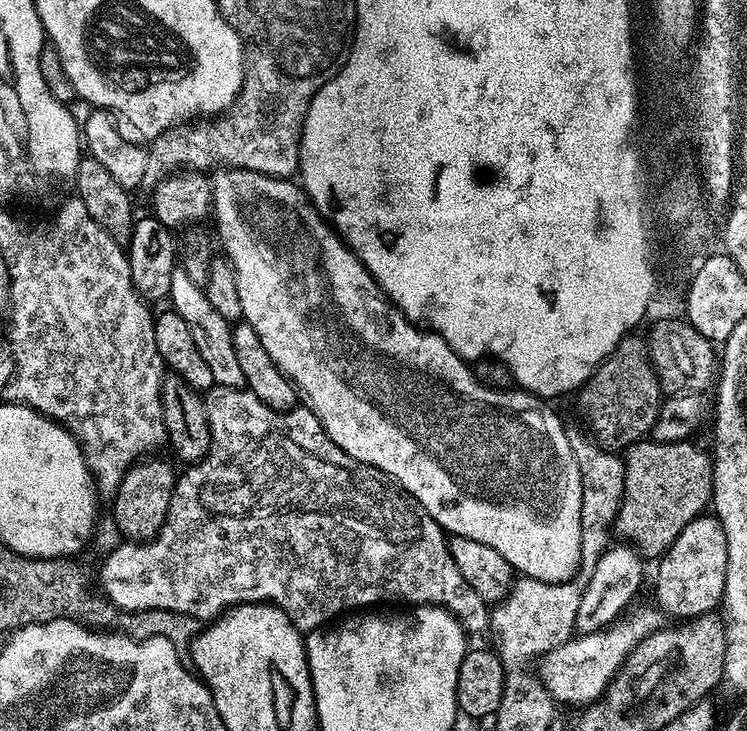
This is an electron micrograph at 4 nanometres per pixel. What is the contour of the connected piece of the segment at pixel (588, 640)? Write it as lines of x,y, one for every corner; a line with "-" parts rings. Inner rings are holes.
655,607
644,608
641,612
625,615
599,632
586,632
567,640
562,646
545,655
538,664
540,680
557,704
580,704
587,706
596,703
615,679
617,672
628,661
628,656
652,632
661,627
661,613

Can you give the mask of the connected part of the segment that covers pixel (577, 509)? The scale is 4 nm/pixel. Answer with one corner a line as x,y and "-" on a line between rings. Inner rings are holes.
233,168
229,170
220,170
217,176
212,180
213,190
213,205
214,205
214,221
216,220
216,228
220,231
220,240
224,243
222,248
223,255
227,256
228,260
234,266
236,281
238,282
238,299
242,302
242,320
243,323
254,326
254,330
258,334
258,338
262,342
262,346
266,346
266,354
270,354
270,358
274,358
274,362
278,366
278,370
282,370
284,375
291,380
296,387
299,399
302,401
303,407
309,408
318,418
318,422
324,427
324,433
338,445
346,454
350,454
350,458
354,458
363,464
369,464
384,473
389,480
395,482
409,496
415,498
424,509
426,514
430,514
430,518
434,518
434,522
438,522
445,533
461,536
462,538
474,538
474,542
482,542
482,546
490,546
490,550
498,550
498,554
502,554
502,558
506,558
509,569
520,571
521,577
529,580
541,580
547,584
563,584
571,581
572,576
576,572
576,567
581,567
582,561
580,558
580,543
582,542
582,474
580,467
576,461
576,449
573,441
568,441
568,432
564,429
562,421
556,417
556,412
551,408
551,403
545,402
541,397
532,395
531,392
523,390
501,390
498,388
487,388
475,374
475,371
465,362
461,356
450,347
441,336
436,335
431,330
425,330
423,327
417,326
411,320
407,320
400,312
399,308
385,296
383,290
378,286
378,282
366,270
366,266
361,262
354,253
350,251
347,244
336,235
336,229
316,211
316,207
312,205
312,201
308,199
308,193
304,191
299,183
293,182
288,178
278,176
267,176
266,174
258,174
250,172
245,168

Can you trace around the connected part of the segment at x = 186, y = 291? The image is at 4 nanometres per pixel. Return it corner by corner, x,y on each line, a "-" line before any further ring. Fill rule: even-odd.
181,267
174,270
170,278
170,290
168,291
171,311
177,312
190,326
190,334
194,338
194,346
198,346
198,354
202,354
202,359
206,366
210,366
210,374
213,381
221,388
245,387
242,378
242,369
238,367
238,357
234,354
234,342
232,341
233,325
214,306
210,306
210,298
206,298
203,287
190,282
189,275

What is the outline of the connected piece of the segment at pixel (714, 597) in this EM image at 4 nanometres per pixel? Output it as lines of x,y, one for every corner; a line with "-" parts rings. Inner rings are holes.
712,514
694,517
668,547
668,551
659,557
655,603
665,613
668,611
672,616
686,616
685,618
716,612
724,598
727,561
726,530
722,530
720,521

